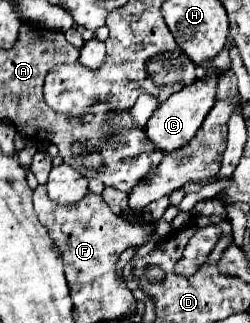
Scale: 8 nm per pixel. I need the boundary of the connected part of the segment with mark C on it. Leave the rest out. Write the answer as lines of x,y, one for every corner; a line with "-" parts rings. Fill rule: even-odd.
228,38
226,48
214,58
214,66
212,66
214,70
208,70
208,72
206,72
206,82
198,80
196,84
186,86
186,88
182,88
180,92
172,94
172,96
170,96
166,102
162,102
162,104
154,110
154,114
150,116
150,120
148,120
146,128
144,128
144,132
146,132
148,140
150,140
162,154
170,154
170,152
174,152
174,150
186,146
186,144
194,138
194,134
198,132
198,128
202,126
206,114
210,112
210,108
212,108
214,102
216,102
216,72
222,72
224,68
230,66
230,58
228,58
228,48
230,48
230,46
232,46
232,40

